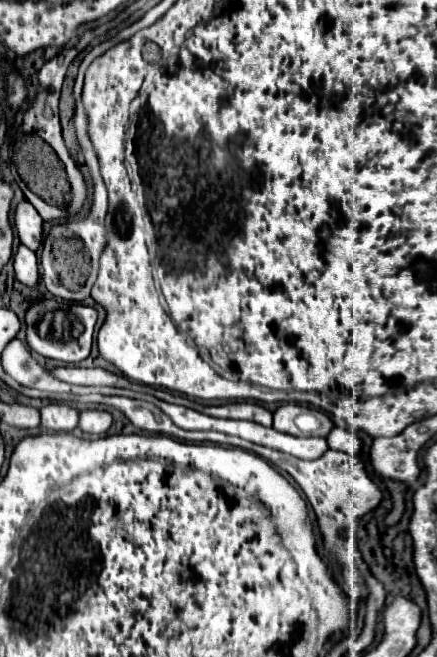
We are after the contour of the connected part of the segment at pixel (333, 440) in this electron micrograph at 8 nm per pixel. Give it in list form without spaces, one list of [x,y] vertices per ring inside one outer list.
[[[335,427],[329,437],[327,437],[327,443],[331,449],[335,451],[345,451],[349,455],[359,455],[361,453],[361,441],[349,431],[349,429],[341,429],[341,427]]]

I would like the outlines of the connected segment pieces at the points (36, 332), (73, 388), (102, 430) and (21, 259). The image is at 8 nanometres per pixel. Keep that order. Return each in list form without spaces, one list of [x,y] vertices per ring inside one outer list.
[[[45,299],[35,303],[25,313],[27,323],[27,343],[33,351],[43,357],[57,359],[63,363],[79,363],[89,357],[93,345],[93,331],[97,323],[97,311],[93,307],[69,303],[69,301],[55,301]]]
[[[13,339],[5,351],[3,351],[3,367],[5,371],[19,381],[25,387],[35,387],[35,389],[43,389],[43,391],[55,391],[55,393],[103,393],[103,395],[127,395],[133,397],[135,393],[129,389],[119,389],[119,387],[83,387],[83,385],[71,385],[65,381],[59,381],[57,377],[53,379],[53,375],[49,373],[49,369],[45,369],[43,365],[37,363],[37,359],[31,355],[29,347],[19,341]]]
[[[85,409],[81,411],[81,419],[79,419],[79,427],[85,433],[91,435],[105,435],[107,429],[111,427],[113,417],[107,411],[99,411],[99,409]]]
[[[19,245],[17,255],[13,259],[13,265],[15,265],[15,275],[23,285],[27,285],[27,287],[37,285],[37,281],[39,281],[39,263],[37,263],[37,255],[31,249]]]

